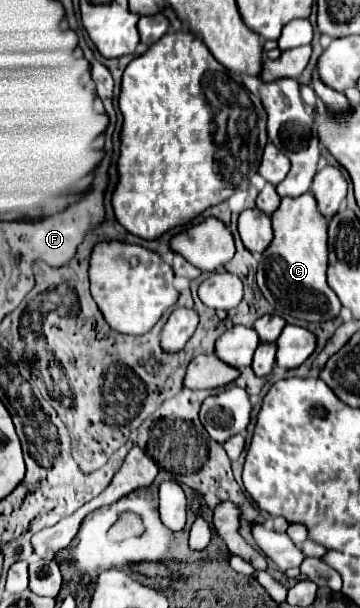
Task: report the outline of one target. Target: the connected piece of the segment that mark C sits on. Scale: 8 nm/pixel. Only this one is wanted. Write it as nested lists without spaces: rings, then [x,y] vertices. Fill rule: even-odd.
[[[306,191],[300,197],[282,197],[278,209],[272,215],[272,227],[274,239],[266,253],[260,255],[256,273],[260,291],[268,303],[274,305],[276,313],[292,315],[304,321],[324,321],[338,317],[340,301],[326,283],[328,221],[322,217],[322,213],[318,213],[312,191]]]

